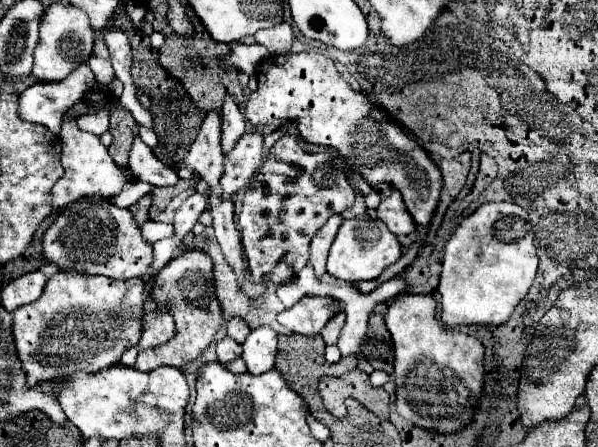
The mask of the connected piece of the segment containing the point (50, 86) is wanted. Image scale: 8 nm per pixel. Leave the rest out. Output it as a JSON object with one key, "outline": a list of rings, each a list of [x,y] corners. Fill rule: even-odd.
{"outline":[[[81,65],[77,67],[67,79],[63,79],[61,83],[33,83],[31,87],[27,87],[21,95],[19,95],[19,117],[25,121],[33,121],[33,123],[41,123],[45,125],[49,131],[53,131],[55,135],[59,135],[61,131],[61,121],[63,121],[63,113],[73,107],[73,103],[77,103],[77,99],[81,99],[81,95],[85,95],[85,91],[95,83],[93,73],[89,69],[89,65]]]}

